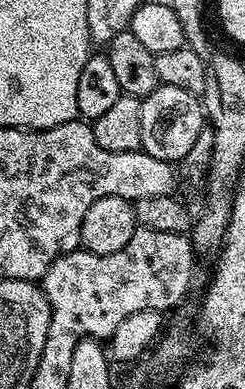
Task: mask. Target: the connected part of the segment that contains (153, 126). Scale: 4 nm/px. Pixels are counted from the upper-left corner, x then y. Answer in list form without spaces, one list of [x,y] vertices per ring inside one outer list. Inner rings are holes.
[[[160,85],[141,101],[141,150],[149,153],[149,157],[157,157],[172,165],[178,164],[178,159],[186,160],[204,128],[205,107],[200,96],[189,93],[185,89],[177,89],[177,85]]]

